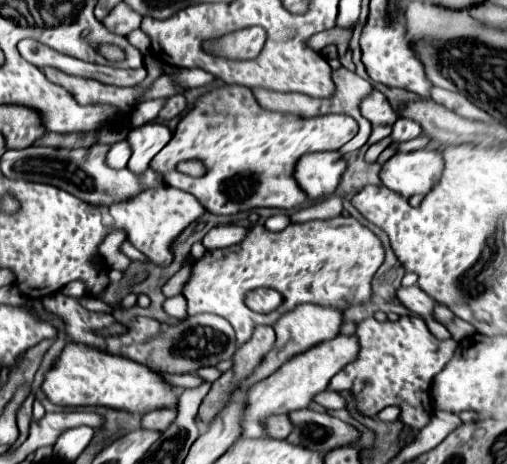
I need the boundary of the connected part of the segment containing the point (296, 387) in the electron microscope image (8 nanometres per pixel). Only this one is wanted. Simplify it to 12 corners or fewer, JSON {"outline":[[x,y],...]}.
{"outline":[[337,334],[285,362],[247,394],[243,438],[261,420],[307,408],[359,354]]}

